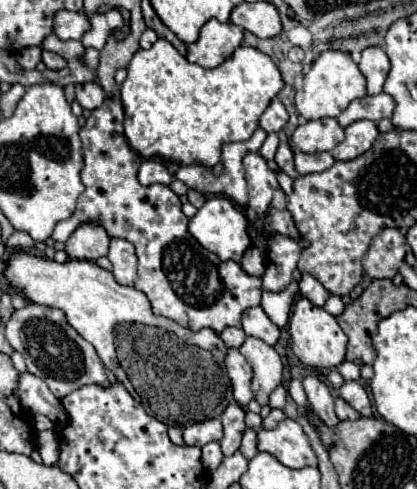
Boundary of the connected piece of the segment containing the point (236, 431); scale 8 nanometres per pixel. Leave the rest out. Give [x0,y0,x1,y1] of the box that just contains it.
[221,404,245,456]

